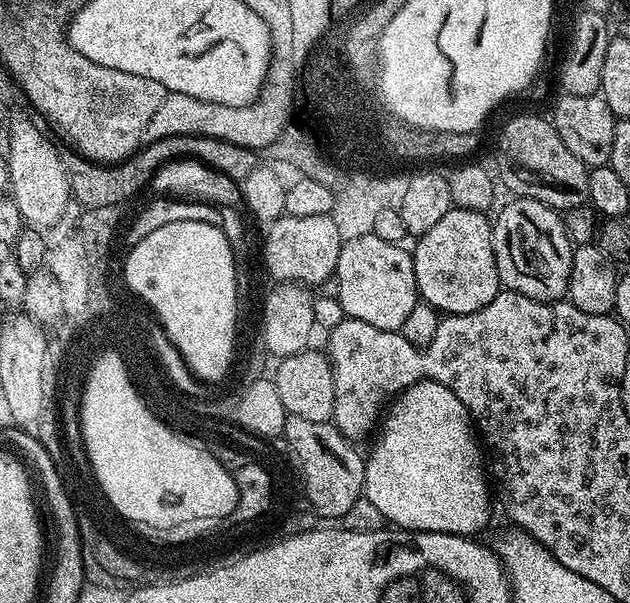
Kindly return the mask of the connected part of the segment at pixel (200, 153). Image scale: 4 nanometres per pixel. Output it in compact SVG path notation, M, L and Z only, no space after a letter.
M182 134L178 137L158 139L157 142L144 147L140 152L133 154L127 161L120 164L96 164L93 161L86 160L84 173L86 173L86 177L92 177L92 185L96 185L96 193L100 193L100 203L120 200L120 197L131 202L135 193L143 185L145 187L151 182L157 169L169 161L192 158L219 170L222 174L226 174L226 176L240 183L255 168L258 161L255 157L257 156L253 149L230 144L224 140L212 139L208 136Z

